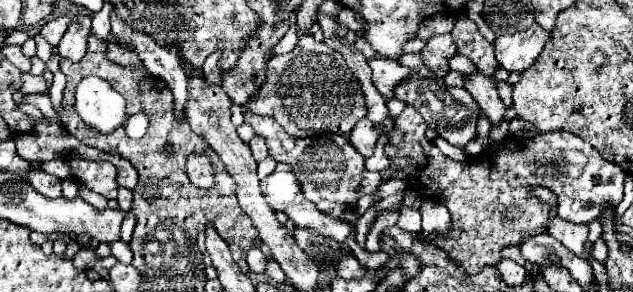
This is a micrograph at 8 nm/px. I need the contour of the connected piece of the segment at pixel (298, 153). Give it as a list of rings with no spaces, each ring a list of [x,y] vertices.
[[[243,112],[245,122],[253,126],[255,134],[263,136],[269,146],[269,156],[273,156],[277,162],[291,164],[295,170],[295,176],[299,178],[303,186],[303,196],[311,200],[323,214],[339,218],[343,212],[351,212],[359,200],[359,180],[365,170],[363,156],[349,144],[347,138],[335,134],[335,136],[321,136],[321,140],[315,146],[309,146],[309,138],[293,138],[289,136],[275,118],[271,116],[255,116],[253,112]]]

